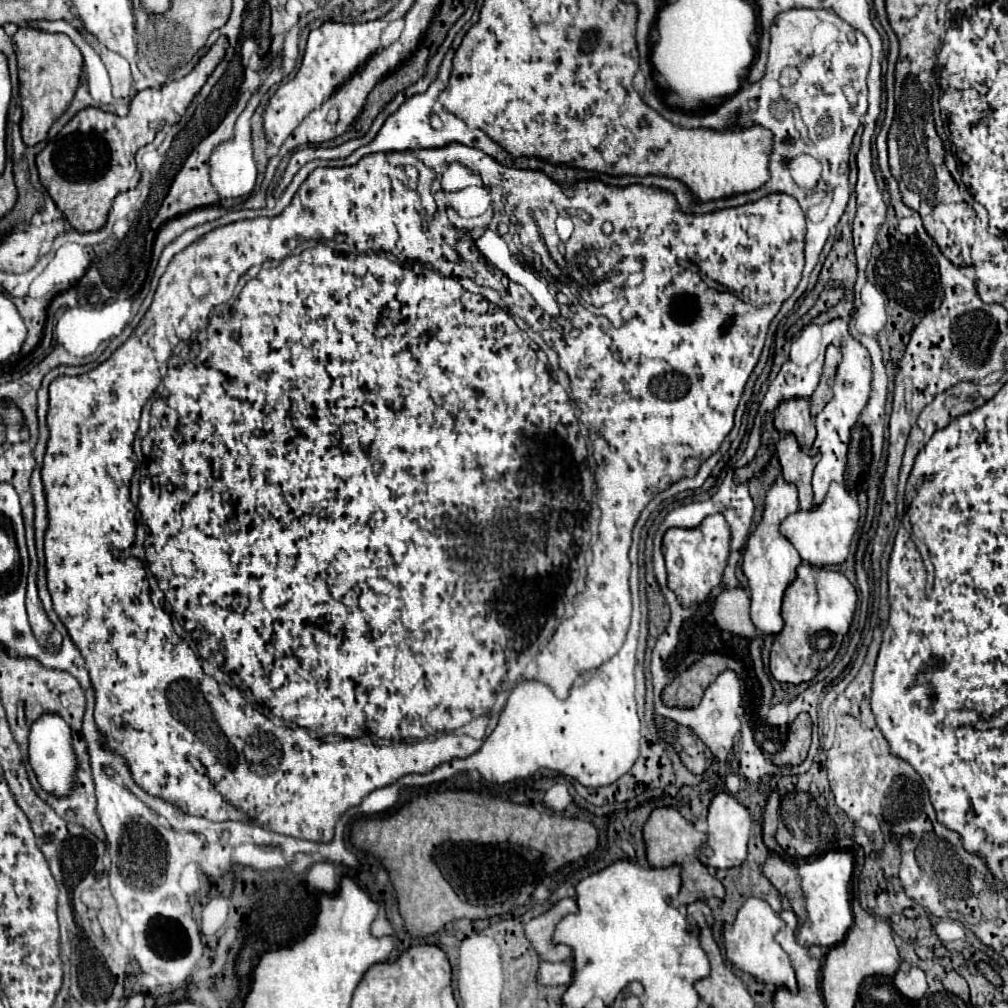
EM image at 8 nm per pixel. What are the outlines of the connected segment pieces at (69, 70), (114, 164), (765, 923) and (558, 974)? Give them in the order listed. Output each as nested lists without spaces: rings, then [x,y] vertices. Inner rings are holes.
[[[20,28],[14,34],[14,50],[18,58],[20,100],[22,100],[22,138],[26,146],[42,142],[64,110],[70,106],[80,84],[84,58],[66,34],[50,34],[36,28]]]
[[[220,36],[218,42],[208,50],[208,54],[198,62],[198,66],[188,76],[174,80],[172,84],[162,88],[148,88],[138,92],[132,98],[128,116],[124,118],[102,112],[98,108],[80,110],[60,130],[60,134],[52,142],[48,142],[46,148],[36,156],[36,166],[40,172],[42,186],[48,190],[58,210],[78,232],[100,230],[106,224],[106,216],[116,194],[126,192],[138,184],[140,172],[136,170],[134,154],[138,152],[138,148],[152,142],[156,132],[160,132],[164,126],[176,124],[184,116],[186,108],[204,86],[210,72],[222,60],[226,46],[228,46],[228,40]],[[72,134],[84,136],[88,144],[72,144],[72,142],[66,144],[64,140],[72,138]],[[90,140],[94,144],[90,144]]]
[[[748,898],[736,916],[736,922],[725,924],[723,927],[726,959],[742,972],[754,976],[758,982],[796,990],[796,978],[790,966],[790,958],[782,950],[782,946],[774,940],[782,924],[784,924],[782,918],[770,908],[768,902],[764,902],[762,898]]]
[[[564,960],[564,962],[542,962],[540,972],[538,972],[538,982],[544,982],[546,986],[562,986],[570,984],[574,974],[574,962]]]

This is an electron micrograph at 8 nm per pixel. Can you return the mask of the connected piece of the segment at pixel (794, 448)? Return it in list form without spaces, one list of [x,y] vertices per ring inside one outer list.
[[[786,434],[782,440],[776,442],[776,456],[782,466],[782,476],[788,484],[794,484],[798,488],[798,500],[800,510],[812,508],[812,472],[818,462],[818,456],[808,456],[800,450],[794,436]]]

